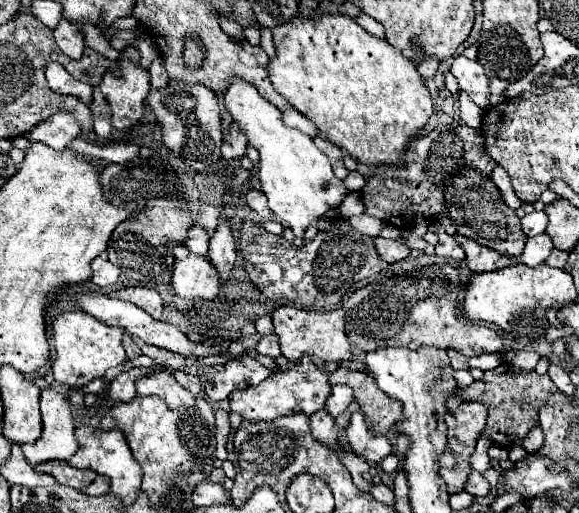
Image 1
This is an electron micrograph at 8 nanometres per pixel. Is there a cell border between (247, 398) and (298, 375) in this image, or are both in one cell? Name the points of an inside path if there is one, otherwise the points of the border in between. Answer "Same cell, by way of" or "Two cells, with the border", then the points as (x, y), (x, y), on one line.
Same cell, by way of (275, 391)

